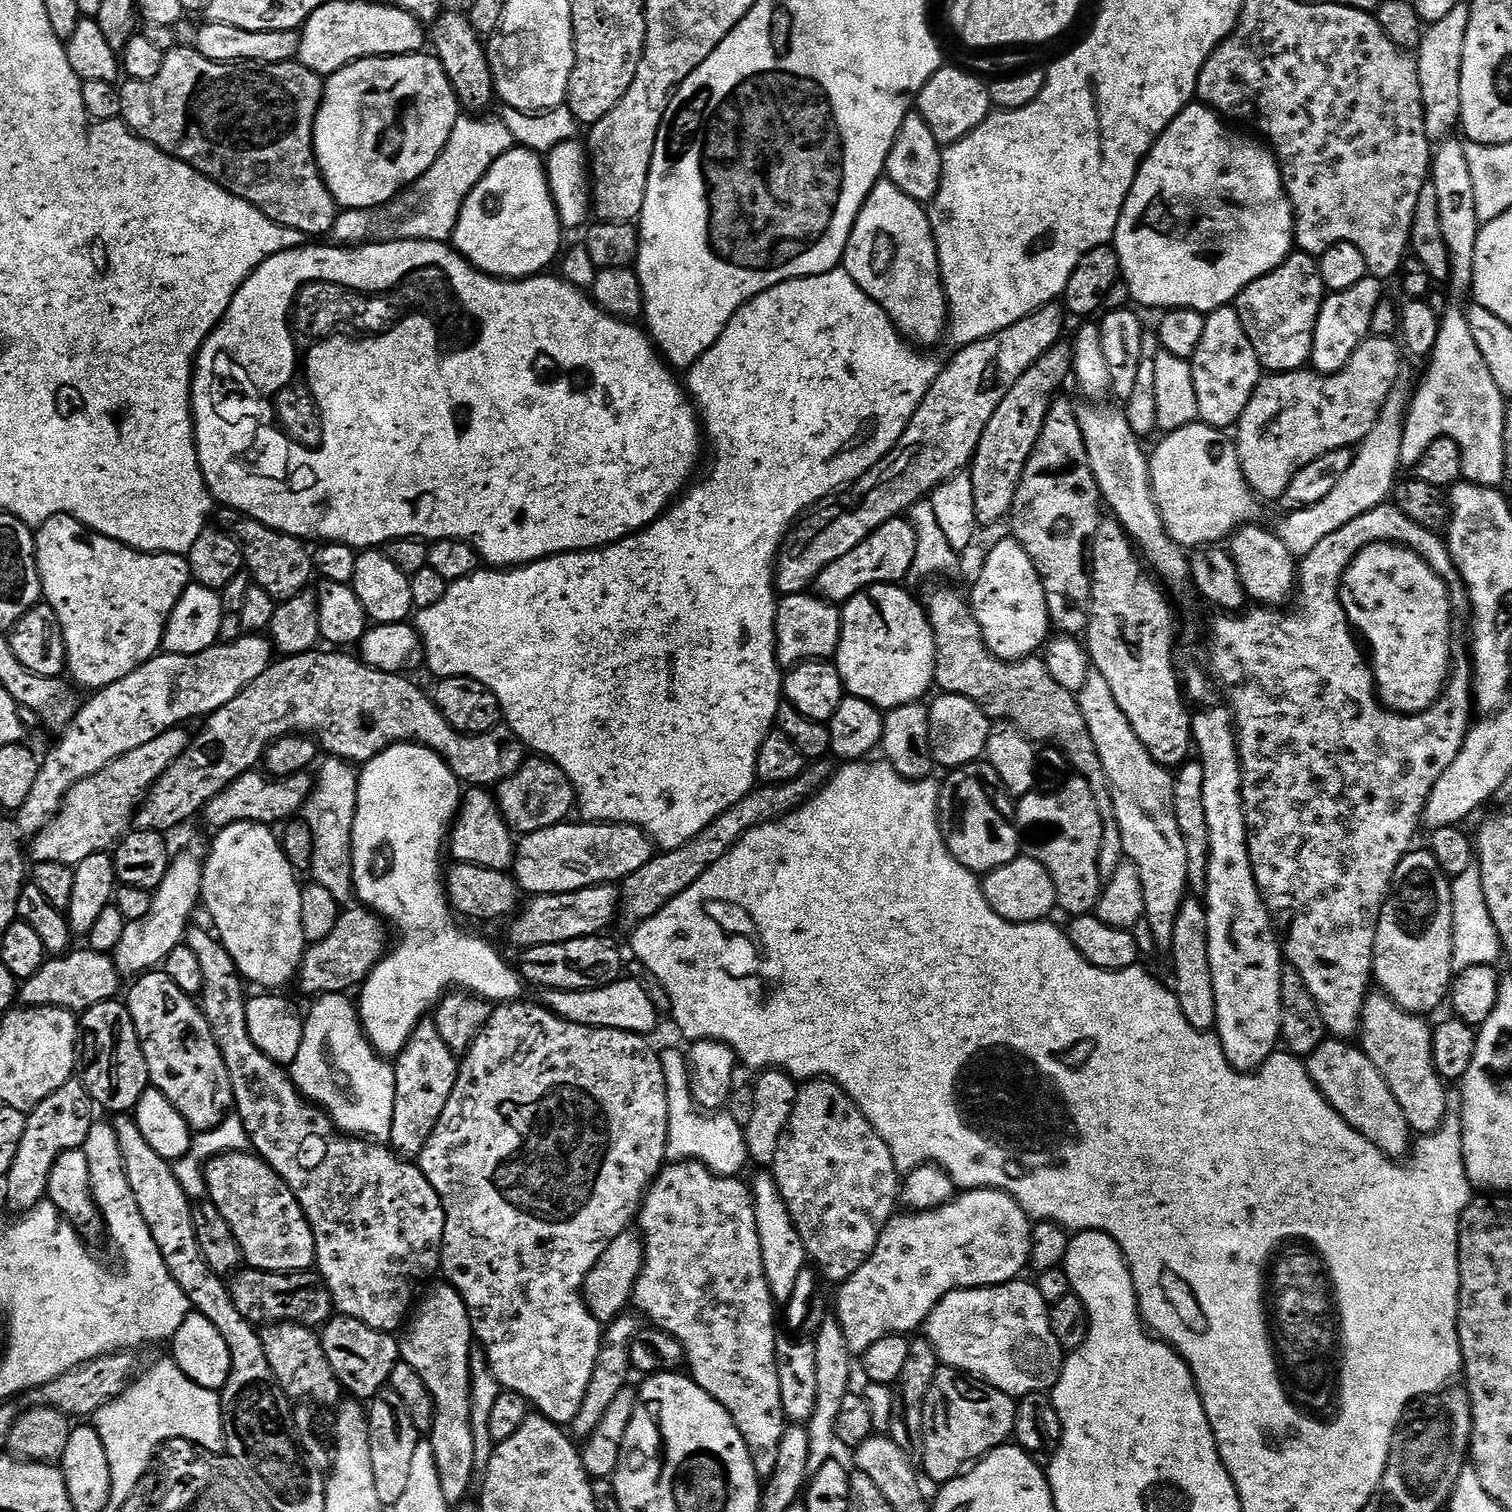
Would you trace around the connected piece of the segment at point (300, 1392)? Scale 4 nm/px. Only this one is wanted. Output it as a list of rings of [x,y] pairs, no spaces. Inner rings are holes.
[[[269,1324],[260,1332],[260,1341],[266,1352],[266,1362],[270,1362],[272,1377],[289,1401],[311,1402],[316,1406],[341,1403],[340,1383],[336,1381],[334,1370],[330,1370],[322,1342],[313,1329],[303,1324]]]

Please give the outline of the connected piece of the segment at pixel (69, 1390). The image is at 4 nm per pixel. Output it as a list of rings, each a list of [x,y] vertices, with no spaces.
[[[122,1351],[110,1356],[99,1356],[97,1360],[87,1360],[84,1364],[71,1368],[66,1374],[40,1385],[38,1390],[31,1393],[31,1403],[36,1406],[54,1407],[69,1418],[95,1417],[96,1411],[120,1395],[133,1379],[132,1360],[128,1356],[131,1355],[127,1351]]]

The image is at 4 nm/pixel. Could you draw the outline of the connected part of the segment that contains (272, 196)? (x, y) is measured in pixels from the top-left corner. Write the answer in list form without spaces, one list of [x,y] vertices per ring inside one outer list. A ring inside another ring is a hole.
[[[195,47],[172,48],[164,53],[162,70],[154,74],[149,80],[125,79],[119,85],[120,89],[120,114],[125,124],[135,132],[141,140],[147,140],[155,148],[161,148],[167,156],[173,156],[175,160],[181,160],[198,170],[204,176],[209,176],[215,184],[221,184],[230,194],[242,198],[246,202],[255,204],[262,214],[266,214],[275,224],[281,224],[287,228],[298,230],[306,238],[324,238],[329,235],[338,215],[338,205],[334,197],[328,192],[328,187],[320,177],[320,167],[316,165],[316,154],[312,151],[312,139],[314,138],[314,122],[316,111],[320,108],[320,99],[324,97],[324,80],[317,72],[311,72],[305,64],[289,62],[287,64],[261,64],[259,62],[233,62],[219,64],[202,53]]]

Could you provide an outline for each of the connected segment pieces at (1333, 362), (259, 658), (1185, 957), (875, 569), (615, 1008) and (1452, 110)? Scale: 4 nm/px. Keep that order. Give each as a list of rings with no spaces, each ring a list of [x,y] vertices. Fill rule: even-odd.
[[[1369,278],[1358,282],[1358,286],[1350,286],[1345,292],[1331,293],[1325,299],[1324,305],[1316,319],[1316,329],[1312,339],[1311,367],[1321,374],[1341,372],[1350,362],[1354,350],[1362,341],[1369,339],[1370,318],[1374,318],[1374,310],[1380,305],[1382,299],[1381,281]]]
[[[241,634],[236,640],[218,642],[212,648],[202,650],[202,654],[157,654],[138,670],[126,674],[126,678],[89,695],[92,697],[77,707],[76,717],[59,733],[60,741],[48,753],[43,753],[34,790],[30,790],[30,798],[26,798],[26,802],[20,807],[15,824],[25,837],[35,836],[59,812],[66,794],[75,784],[90,778],[110,762],[122,758],[122,754],[130,754],[130,750],[138,750],[138,746],[146,746],[146,742],[154,742],[154,738],[171,728],[187,725],[187,720],[199,721],[211,716],[213,712],[226,706],[230,698],[238,698],[238,694],[242,694],[242,690],[246,690],[246,686],[250,686],[250,682],[254,682],[254,678],[258,678],[258,674],[262,674],[272,663],[274,649],[267,635]]]
[[[1186,898],[1182,902],[1182,906],[1178,910],[1178,916],[1174,918],[1174,938],[1172,939],[1172,947],[1170,955],[1172,955],[1172,972],[1176,975],[1176,984],[1174,983],[1174,991],[1178,998],[1178,1006],[1182,1006],[1182,1014],[1186,1014],[1186,1022],[1190,1022],[1190,1026],[1194,1026],[1194,1030],[1199,1032],[1212,1032],[1216,1026],[1216,1003],[1214,1002],[1214,978],[1210,974],[1210,950],[1208,949],[1208,910],[1203,903],[1196,898]]]
[[[897,518],[886,522],[878,530],[874,530],[874,534],[870,534],[870,538],[866,538],[861,544],[854,546],[854,550],[850,550],[850,554],[842,554],[842,558],[838,558],[838,562],[830,562],[830,566],[826,566],[826,570],[822,570],[822,574],[816,579],[815,591],[823,599],[840,606],[850,598],[857,596],[863,588],[869,588],[875,584],[894,584],[903,581],[903,576],[907,577],[912,571],[915,549],[916,535],[907,519]]]
[[[621,978],[608,984],[605,988],[587,988],[581,992],[548,990],[543,993],[543,996],[543,1003],[555,1016],[582,1026],[633,1032],[642,1037],[647,1037],[648,1032],[652,1032],[656,1028],[658,1013],[654,1002],[650,1002],[647,987],[636,980]]]
[[[1467,7],[1450,10],[1442,22],[1431,25],[1421,35],[1415,57],[1418,78],[1422,82],[1422,102],[1426,118],[1426,134],[1433,142],[1443,142],[1457,131],[1462,106],[1462,46],[1466,42]]]

